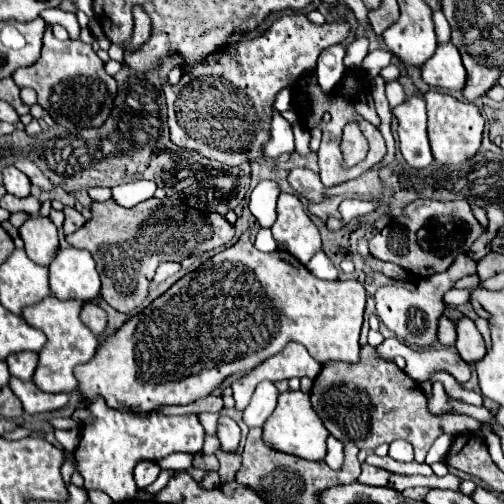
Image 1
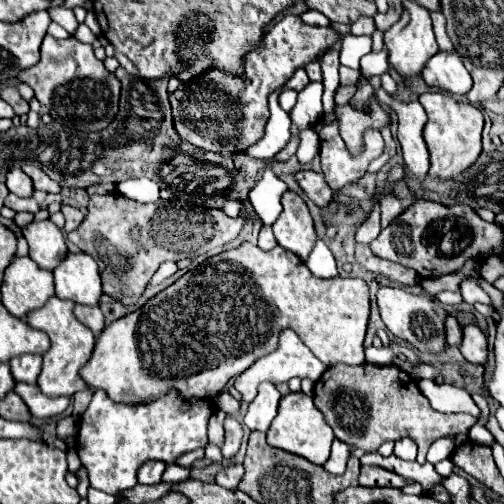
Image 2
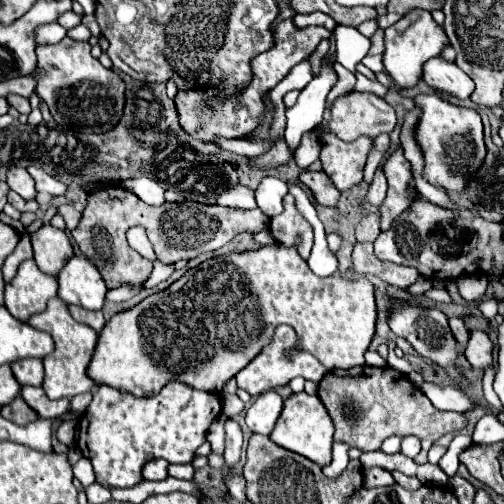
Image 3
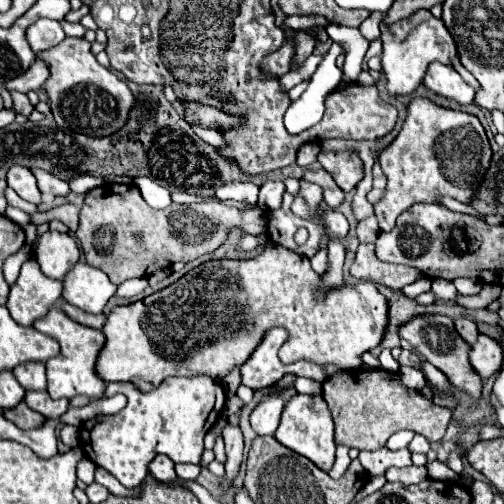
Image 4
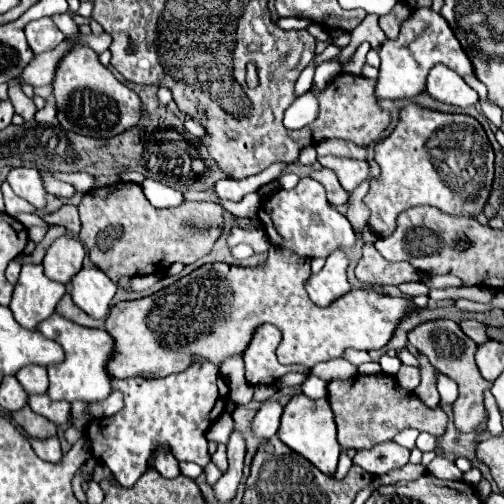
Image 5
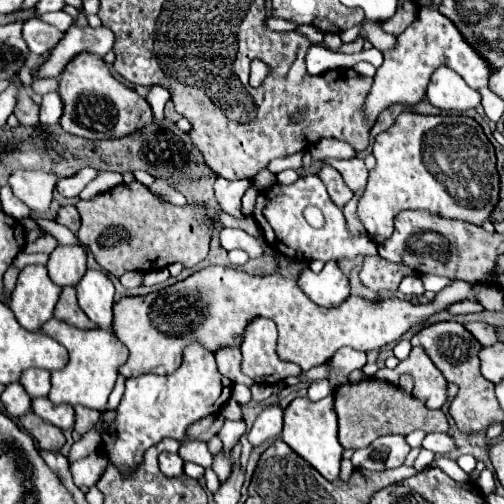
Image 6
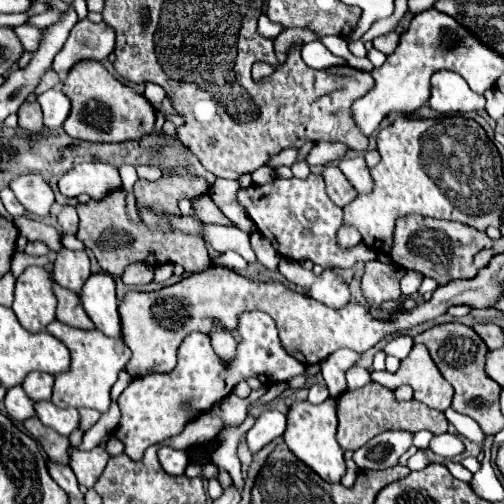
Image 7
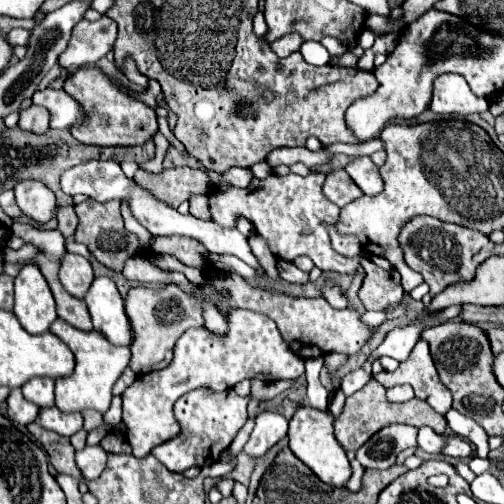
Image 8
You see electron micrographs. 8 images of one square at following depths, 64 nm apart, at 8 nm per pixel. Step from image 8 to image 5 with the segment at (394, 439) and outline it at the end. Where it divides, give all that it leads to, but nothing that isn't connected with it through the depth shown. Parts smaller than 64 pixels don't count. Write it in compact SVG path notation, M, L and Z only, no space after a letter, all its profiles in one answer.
M384 442L370 450L358 450L358 454L354 456L354 464L360 464L366 472L374 476L382 476L394 468L402 468L404 464L408 464L408 458L410 450L394 442Z

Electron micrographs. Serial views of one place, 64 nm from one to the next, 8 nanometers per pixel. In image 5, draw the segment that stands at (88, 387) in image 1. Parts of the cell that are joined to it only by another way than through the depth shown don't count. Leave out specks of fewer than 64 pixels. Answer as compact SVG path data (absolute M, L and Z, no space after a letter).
M270 246L266 262L260 266L244 268L224 262L204 264L192 274L180 278L178 282L156 294L150 294L140 300L118 302L110 308L110 314L106 318L106 332L114 338L114 354L108 360L108 374L112 378L136 378L136 376L164 378L188 370L196 356L212 362L218 368L224 360L236 354L242 356L242 352L252 340L252 334L262 324L274 324L282 330L282 341L276 350L281 364L302 364L306 368L314 368L318 362L342 358L348 348L354 350L384 348L392 338L392 332L398 326L400 318L404 318L408 312L414 310L408 298L392 298L376 292L374 288L350 290L344 296L336 298L330 306L320 308L308 298L308 292L304 288L304 282L310 278L310 274L312 270L308 258L302 258L286 248Z

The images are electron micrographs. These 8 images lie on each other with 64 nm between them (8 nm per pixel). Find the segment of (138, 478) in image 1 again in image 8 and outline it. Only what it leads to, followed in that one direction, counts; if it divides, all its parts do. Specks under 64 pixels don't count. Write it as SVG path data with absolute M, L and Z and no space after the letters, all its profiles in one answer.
M206 388L192 390L184 394L176 406L174 414L182 426L182 432L164 442L162 446L156 446L152 454L170 470L170 472L184 472L190 466L204 466L214 464L220 458L220 452L230 446L236 432L246 424L246 406L250 398L242 398L236 392L208 392Z

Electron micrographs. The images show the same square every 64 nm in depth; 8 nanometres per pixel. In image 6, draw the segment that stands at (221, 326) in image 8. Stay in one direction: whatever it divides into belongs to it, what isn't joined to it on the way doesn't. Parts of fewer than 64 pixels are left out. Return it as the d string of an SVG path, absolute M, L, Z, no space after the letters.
M224 348L224 352L218 352L218 356L216 356L216 364L218 364L220 374L230 378L234 384L245 384L251 387L255 381L242 374L240 362L242 362L240 348Z

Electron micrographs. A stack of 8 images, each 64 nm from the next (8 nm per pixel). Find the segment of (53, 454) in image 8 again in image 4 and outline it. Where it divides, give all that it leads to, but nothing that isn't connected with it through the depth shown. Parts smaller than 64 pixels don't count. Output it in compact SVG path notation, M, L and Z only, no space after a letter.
M24 402L16 404L16 408L4 410L4 418L8 418L10 422L14 422L18 428L24 428L24 430L36 428L36 426L40 426L44 422L44 416L40 416L38 412L28 408Z

